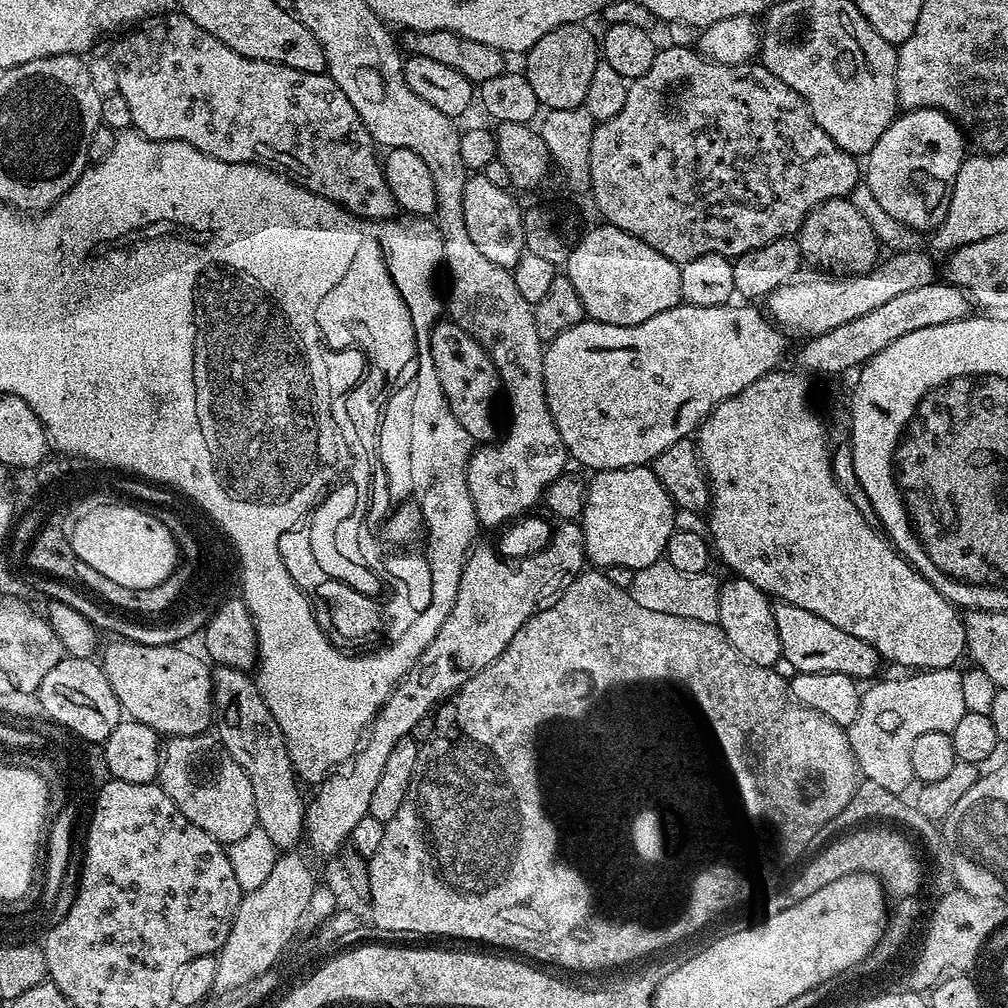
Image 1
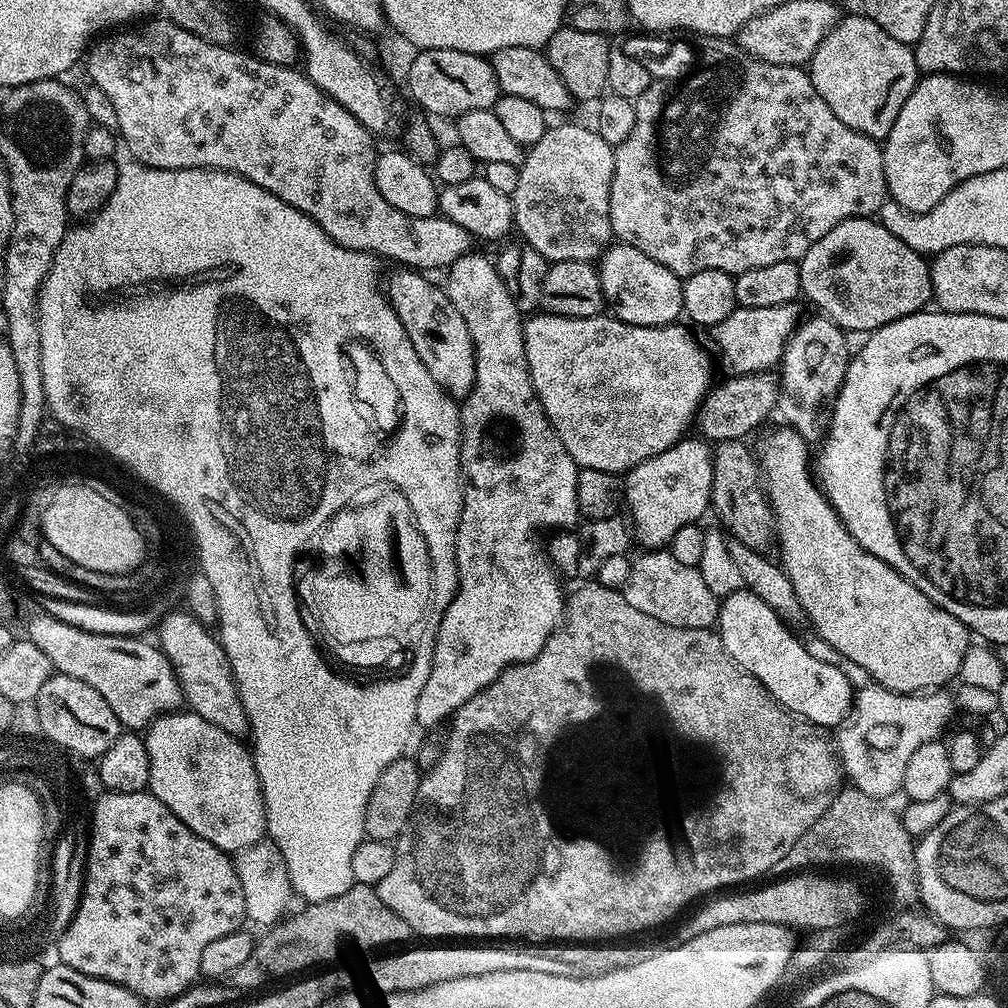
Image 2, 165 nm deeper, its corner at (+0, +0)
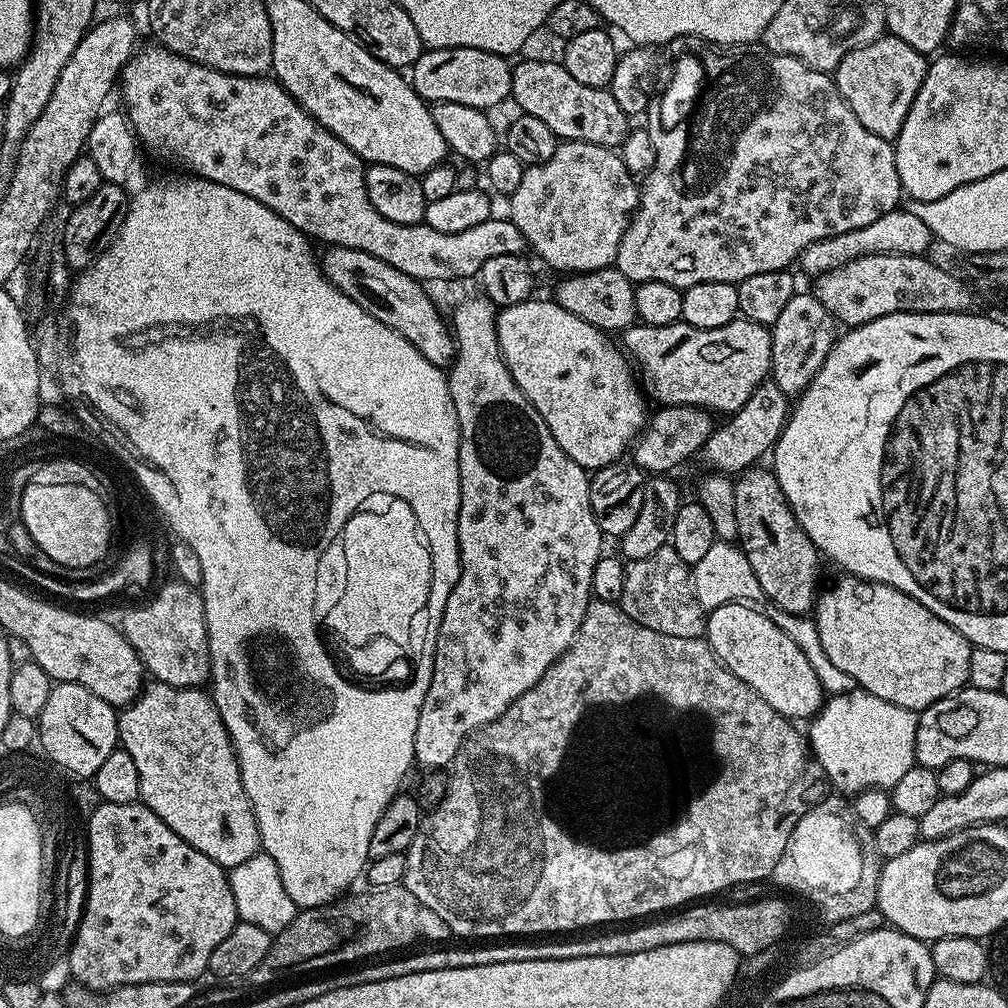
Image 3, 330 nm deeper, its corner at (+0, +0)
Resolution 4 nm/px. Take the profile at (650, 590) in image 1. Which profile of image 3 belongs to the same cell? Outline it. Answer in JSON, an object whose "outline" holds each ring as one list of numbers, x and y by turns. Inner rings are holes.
{"outline":[[670,546,654,550,650,558,627,561,624,573,626,583,622,585,619,605,627,616,634,618,634,622,674,638,701,638,705,635,706,610,692,589,690,566,682,562]]}

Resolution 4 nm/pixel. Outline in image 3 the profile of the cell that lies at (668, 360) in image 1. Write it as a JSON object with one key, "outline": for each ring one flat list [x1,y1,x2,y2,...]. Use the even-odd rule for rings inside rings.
{"outline":[[555,299,523,300,509,308,502,308,496,314,498,330,498,346,502,350,502,358,514,378,514,382,526,394,526,398,542,414,542,422,554,434,554,442,562,446,562,450,578,466,586,470,605,468,617,463,620,456,631,449,650,415,644,409,645,393,638,383,637,373,630,363,629,357,619,347,611,344,609,333,590,326,590,322,582,322,582,318,574,318,570,310,562,310]]}

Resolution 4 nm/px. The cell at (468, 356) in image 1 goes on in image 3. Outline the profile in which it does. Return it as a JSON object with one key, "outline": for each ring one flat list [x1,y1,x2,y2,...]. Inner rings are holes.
{"outline":[[328,246,323,251,324,256,322,252,319,257,320,266,324,277,335,288,358,302,358,306,378,318,378,322,405,336,434,366,447,369,451,365,456,354,456,342,449,321,440,317,435,302,428,297,424,289,427,287,421,281,402,274,402,270,394,270,394,266,382,262,382,258,374,258,374,254,362,250]]}

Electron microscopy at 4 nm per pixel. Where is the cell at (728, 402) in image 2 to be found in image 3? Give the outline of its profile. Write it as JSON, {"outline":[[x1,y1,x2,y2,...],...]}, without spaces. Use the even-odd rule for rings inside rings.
{"outline":[[685,404,660,406,649,415,644,429,636,437,631,449,630,460,645,474,672,474,683,460,699,453,710,434,718,426,713,413,707,408,695,408]]}

